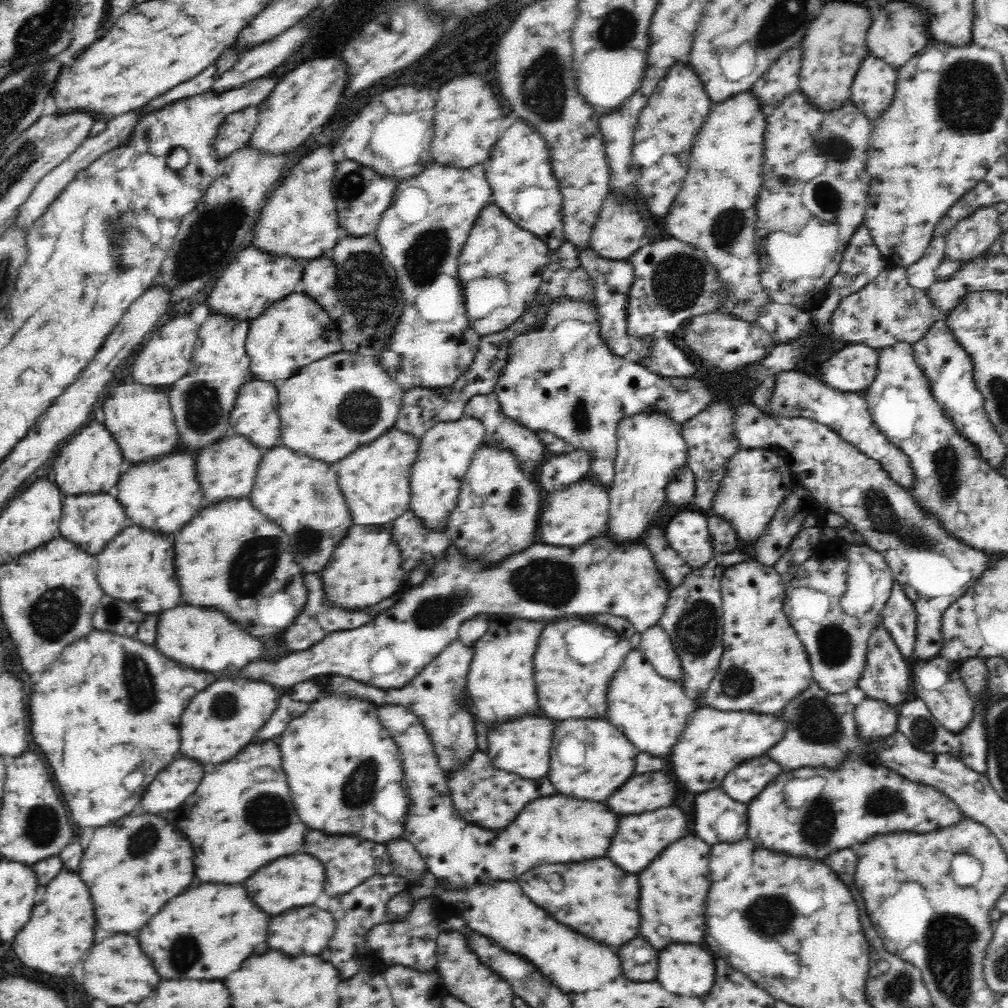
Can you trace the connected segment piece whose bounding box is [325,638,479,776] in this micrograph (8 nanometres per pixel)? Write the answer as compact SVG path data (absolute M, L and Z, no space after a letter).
M460 638L444 647L444 650L434 660L424 667L405 687L393 690L379 689L351 678L335 675L330 686L325 684L325 692L349 694L362 700L368 700L376 705L400 705L410 709L430 737L432 750L438 757L438 767L447 776L459 771L464 763L471 761L473 754L479 751L476 723L478 717L469 709L470 701L467 692L467 676L474 656L474 644L466 646Z

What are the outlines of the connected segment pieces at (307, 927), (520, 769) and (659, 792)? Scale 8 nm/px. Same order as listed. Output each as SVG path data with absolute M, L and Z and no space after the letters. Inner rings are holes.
M306 906L306 908L294 908L290 912L284 912L280 916L274 916L270 920L268 928L268 946L274 950L280 950L284 954L320 954L335 932L335 922L330 912L320 910L316 906Z
M534 716L494 725L490 734L487 733L488 752L486 753L496 768L520 774L528 780L538 780L546 776L550 770L550 746L552 746L554 726L556 724L552 720L534 718Z
M650 772L630 778L606 804L618 814L642 814L662 806L670 806L676 800L676 782L664 772Z

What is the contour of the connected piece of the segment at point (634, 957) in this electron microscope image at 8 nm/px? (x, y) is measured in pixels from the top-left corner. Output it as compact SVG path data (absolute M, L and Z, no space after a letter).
M634 938L618 950L624 974L636 982L650 982L658 972L658 952L648 948L642 938Z

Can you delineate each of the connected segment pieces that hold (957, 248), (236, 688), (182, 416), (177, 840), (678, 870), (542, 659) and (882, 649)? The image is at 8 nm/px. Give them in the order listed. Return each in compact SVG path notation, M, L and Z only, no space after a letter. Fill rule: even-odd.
M993 206L982 207L960 220L944 235L945 258L962 262L984 255L1004 232L999 216Z
M242 678L218 680L218 682L210 684L208 688L203 688L202 692L198 692L188 703L186 712L182 714L180 750L184 756L200 760L200 762L208 764L208 768L212 768L214 764L230 760L246 745L250 745L254 734L266 724L266 720L272 716L274 710L276 710L276 690L274 690L274 686L270 686L266 682L250 682L250 680L242 680Z
M210 309L204 324L199 326L192 369L168 387L181 447L196 452L232 431L228 420L230 410L240 388L254 378L250 369L251 359L245 349L249 324L248 318L236 318Z
M158 814L124 816L112 826L96 828L80 864L80 876L90 888L98 924L114 932L142 928L168 900L192 886L194 870L190 840Z
M686 836L650 868L638 874L640 880L640 934L656 948L666 948L672 942L694 942L700 944L704 942L704 932L706 932L706 896L710 888L710 872L708 872L708 854L710 846L702 842L696 836ZM656 886L656 888L654 888Z
M560 620L556 624L548 624L542 632L542 640L538 642L538 652L534 656L534 668L536 668L534 678L536 678L540 708L546 716L558 720L604 716L608 710L608 702L606 702L608 684L612 682L616 670L624 664L624 656L632 650L632 645L628 640L622 640L612 650L608 650L606 658L602 658L600 662L580 666L566 652L564 636L568 630L572 630L572 626L578 626L578 620Z
M881 619L872 629L867 645L866 666L862 671L858 687L863 690L865 696L872 696L876 700L885 700L892 706L899 706L905 702L910 692L910 660L900 652Z

